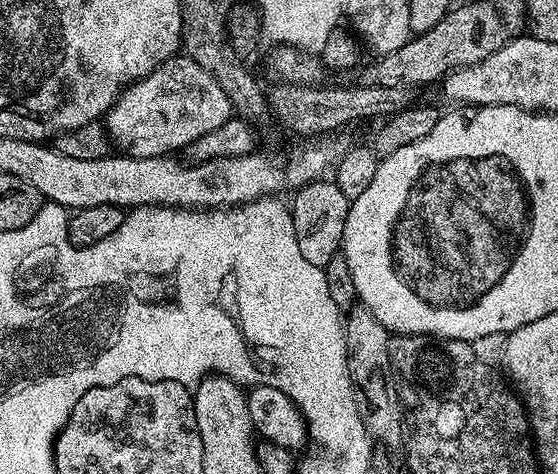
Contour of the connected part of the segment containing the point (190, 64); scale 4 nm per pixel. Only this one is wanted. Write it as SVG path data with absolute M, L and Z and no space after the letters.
M175 54L142 80L127 84L104 117L111 141L123 153L136 158L152 158L184 150L196 138L212 134L232 118L228 94L220 90L216 78L185 54Z

